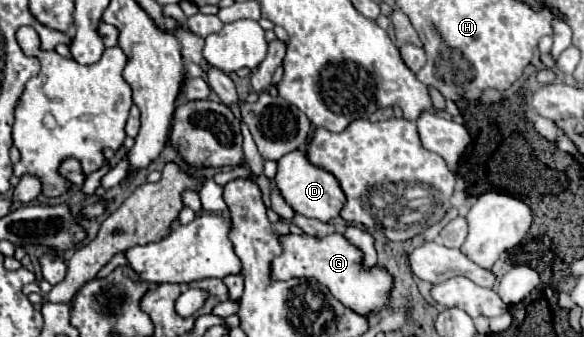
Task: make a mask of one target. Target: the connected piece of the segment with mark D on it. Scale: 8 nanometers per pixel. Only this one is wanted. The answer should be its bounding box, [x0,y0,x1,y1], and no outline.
[272,141,346,223]

